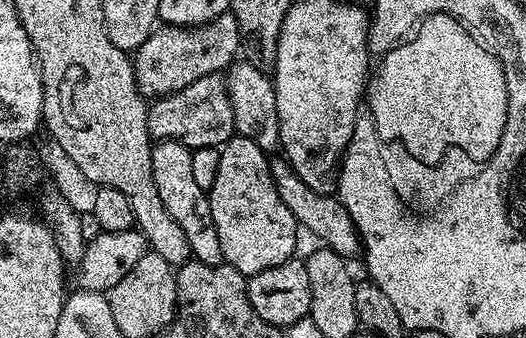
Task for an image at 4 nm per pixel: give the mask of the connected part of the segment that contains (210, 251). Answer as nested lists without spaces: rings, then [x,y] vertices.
[[[160,141],[151,148],[152,179],[156,179],[156,192],[164,202],[168,215],[184,230],[188,239],[191,258],[209,265],[223,264],[220,251],[220,235],[216,235],[216,223],[212,219],[212,207],[207,190],[195,182],[192,172],[192,150],[181,141]]]

